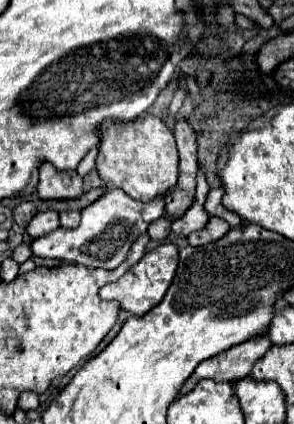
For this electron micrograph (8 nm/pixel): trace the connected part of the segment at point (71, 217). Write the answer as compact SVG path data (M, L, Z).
M77 210L61 212L61 226L63 228L77 228L77 224L79 224L79 212Z

